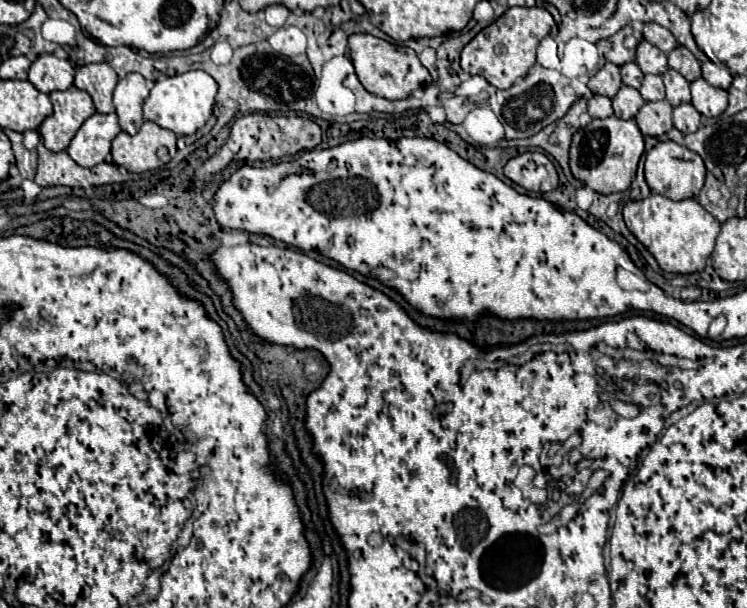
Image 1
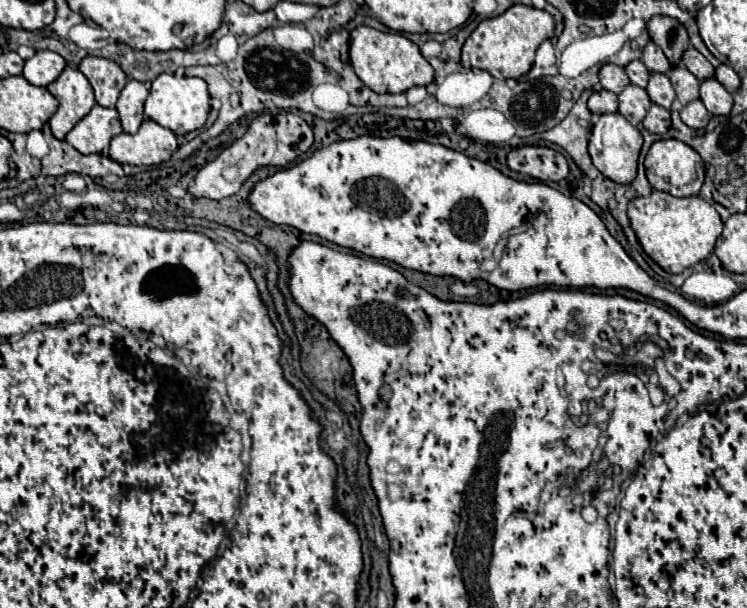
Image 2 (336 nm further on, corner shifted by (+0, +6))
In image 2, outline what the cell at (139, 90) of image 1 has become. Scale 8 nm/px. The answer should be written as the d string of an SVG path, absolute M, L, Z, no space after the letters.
M128 80L120 98L116 102L116 110L120 114L120 122L124 132L136 134L140 124L144 122L144 102L148 98L148 86L138 80Z

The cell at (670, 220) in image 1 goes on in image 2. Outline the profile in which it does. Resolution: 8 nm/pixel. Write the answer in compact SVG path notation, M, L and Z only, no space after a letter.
M652 190L650 196L630 200L628 218L644 252L670 274L682 274L696 262L706 260L714 252L714 244L722 234L718 212L700 196L676 198L666 192Z

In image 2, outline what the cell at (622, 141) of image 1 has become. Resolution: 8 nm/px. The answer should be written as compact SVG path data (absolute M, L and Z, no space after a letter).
M602 114L590 132L590 156L594 166L616 184L630 184L636 178L638 154L642 148L642 134L622 114Z

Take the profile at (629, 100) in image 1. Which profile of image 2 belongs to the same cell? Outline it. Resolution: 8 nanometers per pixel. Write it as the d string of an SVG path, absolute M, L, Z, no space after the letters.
M634 84L626 86L618 94L618 100L620 100L620 110L618 112L634 126L638 126L644 120L648 108L652 106L646 90L640 88L640 86L634 86Z

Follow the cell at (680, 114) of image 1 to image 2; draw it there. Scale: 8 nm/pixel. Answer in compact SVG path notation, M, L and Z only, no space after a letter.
M694 100L694 102L686 104L686 106L682 108L680 116L682 116L682 122L684 122L686 126L694 128L694 130L706 128L706 124L708 124L708 120L710 120L710 112L704 108L702 100Z

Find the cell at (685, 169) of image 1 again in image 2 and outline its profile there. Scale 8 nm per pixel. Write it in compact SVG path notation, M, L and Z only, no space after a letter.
M662 138L652 144L650 152L646 154L644 168L652 188L668 192L672 196L694 196L700 192L700 186L704 182L704 162L700 154L688 144L680 140L672 140L672 138Z

